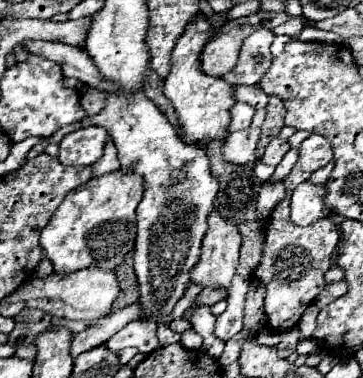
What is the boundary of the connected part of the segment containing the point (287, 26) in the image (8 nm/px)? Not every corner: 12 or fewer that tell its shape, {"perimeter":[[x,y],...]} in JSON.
{"perimeter":[[290,16],[288,22],[274,28],[274,34],[296,36],[302,26],[302,16]]}

